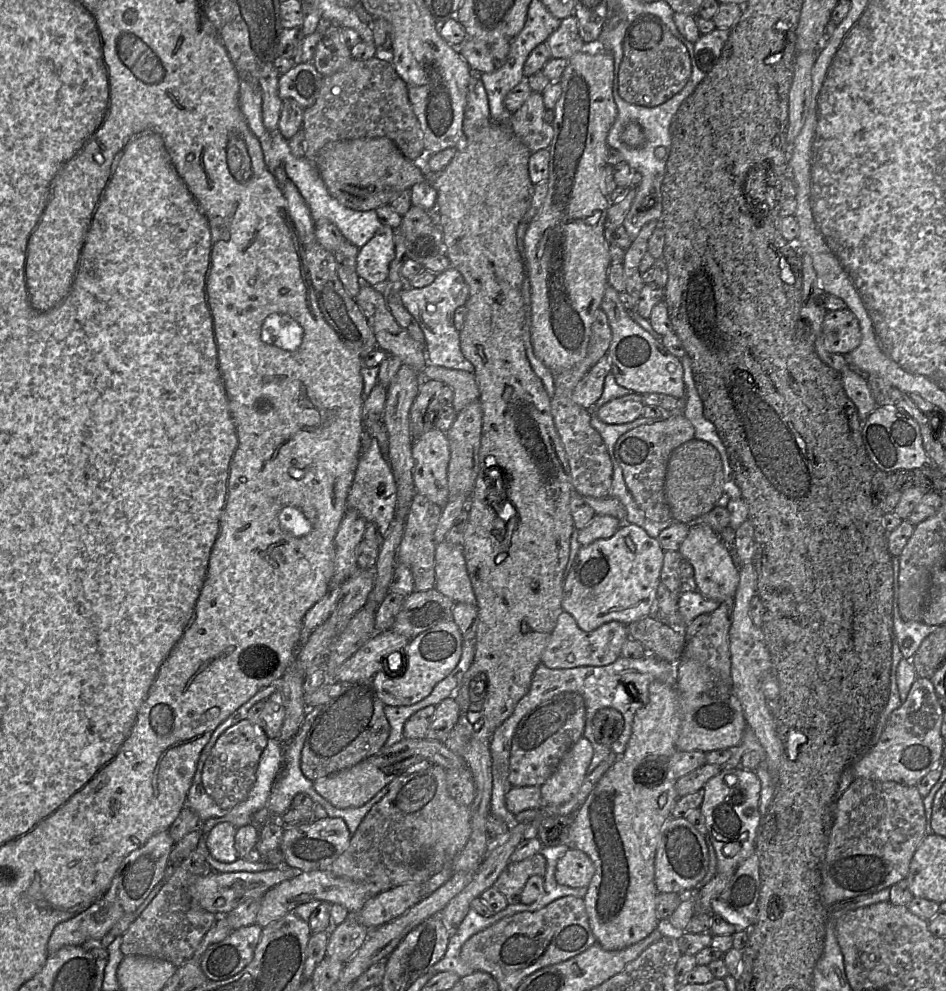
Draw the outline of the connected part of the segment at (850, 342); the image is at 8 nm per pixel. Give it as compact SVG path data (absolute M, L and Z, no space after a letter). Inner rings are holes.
M848 308L827 311L822 324L822 335L826 349L843 356L861 343L859 322Z

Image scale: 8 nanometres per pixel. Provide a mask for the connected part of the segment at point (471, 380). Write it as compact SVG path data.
M427 365L419 374L421 382L437 380L453 389L454 397L451 406L457 413L471 402L479 400L479 388L473 373Z

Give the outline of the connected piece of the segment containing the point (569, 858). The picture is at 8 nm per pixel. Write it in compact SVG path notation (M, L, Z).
M569 849L557 862L555 879L558 884L576 888L588 887L595 873L590 857L577 849Z

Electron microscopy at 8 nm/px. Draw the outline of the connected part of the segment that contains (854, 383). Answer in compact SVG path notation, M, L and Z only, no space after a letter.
M849 367L840 373L845 393L857 409L862 430L863 423L878 405L872 396L865 375L852 367Z

